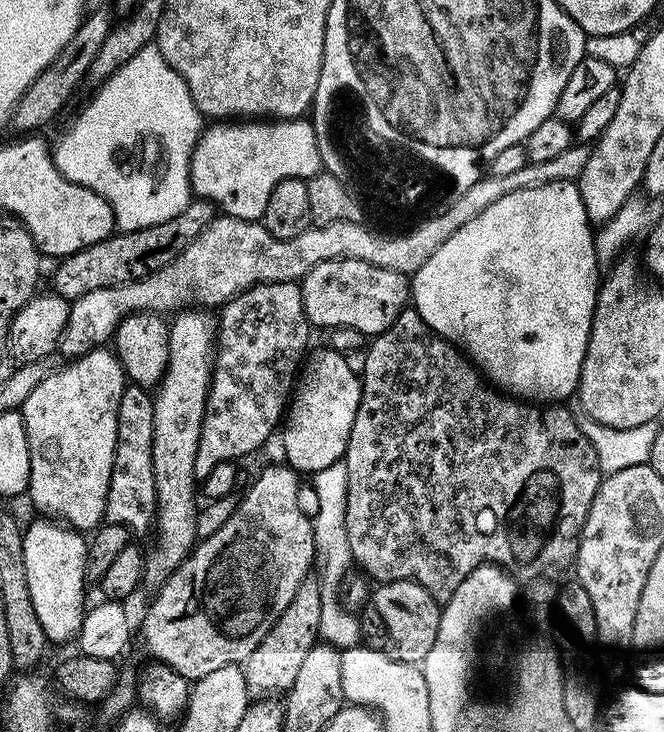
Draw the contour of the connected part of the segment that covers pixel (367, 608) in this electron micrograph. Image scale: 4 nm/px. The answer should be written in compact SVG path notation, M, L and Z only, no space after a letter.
M416 580L377 583L363 601L364 613L359 613L359 624L367 647L377 648L403 664L419 665L430 654L434 638L438 638L441 605Z

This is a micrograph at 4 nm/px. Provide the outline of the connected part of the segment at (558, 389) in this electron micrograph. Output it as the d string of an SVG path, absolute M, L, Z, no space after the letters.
M556 180L540 184L538 187L526 187L520 191L511 191L482 210L464 226L460 226L412 274L410 280L410 300L414 309L429 324L432 330L452 344L459 346L468 359L497 389L527 402L564 402L568 395L577 391L580 383L580 367L584 361L584 351L592 332L593 310L599 292L600 271L595 258L594 230L582 205L579 185L575 181Z

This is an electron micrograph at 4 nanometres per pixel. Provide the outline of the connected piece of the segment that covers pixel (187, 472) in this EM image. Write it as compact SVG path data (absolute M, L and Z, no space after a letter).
M180 310L171 317L170 327L168 329L168 365L164 371L164 376L154 392L152 406L154 408L154 442L152 443L152 465L154 466L154 490L156 491L156 514L154 517L154 529L156 528L156 541L152 544L152 549L147 549L144 558L144 580L150 582L153 580L156 586L159 586L172 575L172 571L182 563L183 560L192 553L192 549L198 543L198 537L195 530L195 522L198 511L196 504L196 492L198 496L198 472L196 476L196 455L200 452L200 431L204 428L204 411L210 407L208 399L208 388L212 384L212 366L214 363L214 337L218 327L213 313L208 310Z

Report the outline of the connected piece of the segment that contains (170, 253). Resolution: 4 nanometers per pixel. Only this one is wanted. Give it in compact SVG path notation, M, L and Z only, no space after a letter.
M193 198L188 201L182 214L166 222L158 222L158 226L146 226L142 230L129 232L117 231L102 242L94 242L74 254L63 257L57 263L60 265L52 272L51 291L71 302L82 294L90 294L90 290L102 290L110 286L129 284L135 280L145 280L150 274L162 270L162 266L174 262L174 258L178 258L178 254L182 254L182 250L190 246L190 242L194 242L194 238L198 238L198 234L202 234L202 230L206 230L206 226L210 226L210 222L216 219L217 215L215 204Z

